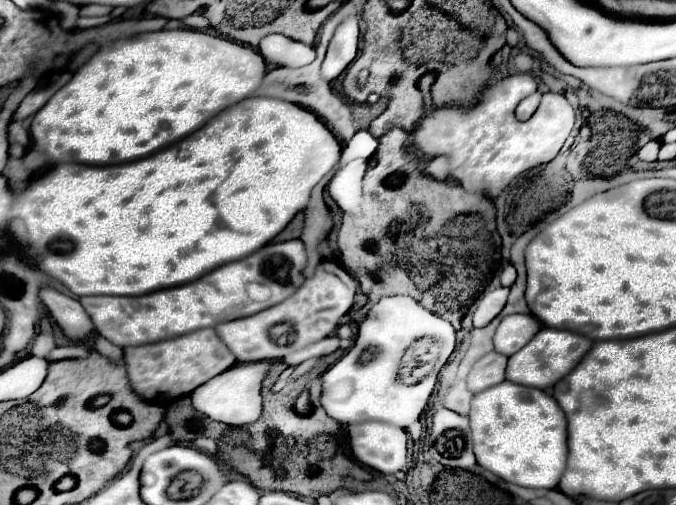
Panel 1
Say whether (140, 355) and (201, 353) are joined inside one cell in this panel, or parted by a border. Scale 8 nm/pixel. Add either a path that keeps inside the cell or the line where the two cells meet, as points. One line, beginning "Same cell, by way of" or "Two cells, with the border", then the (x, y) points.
Same cell, by way of (171, 350)

